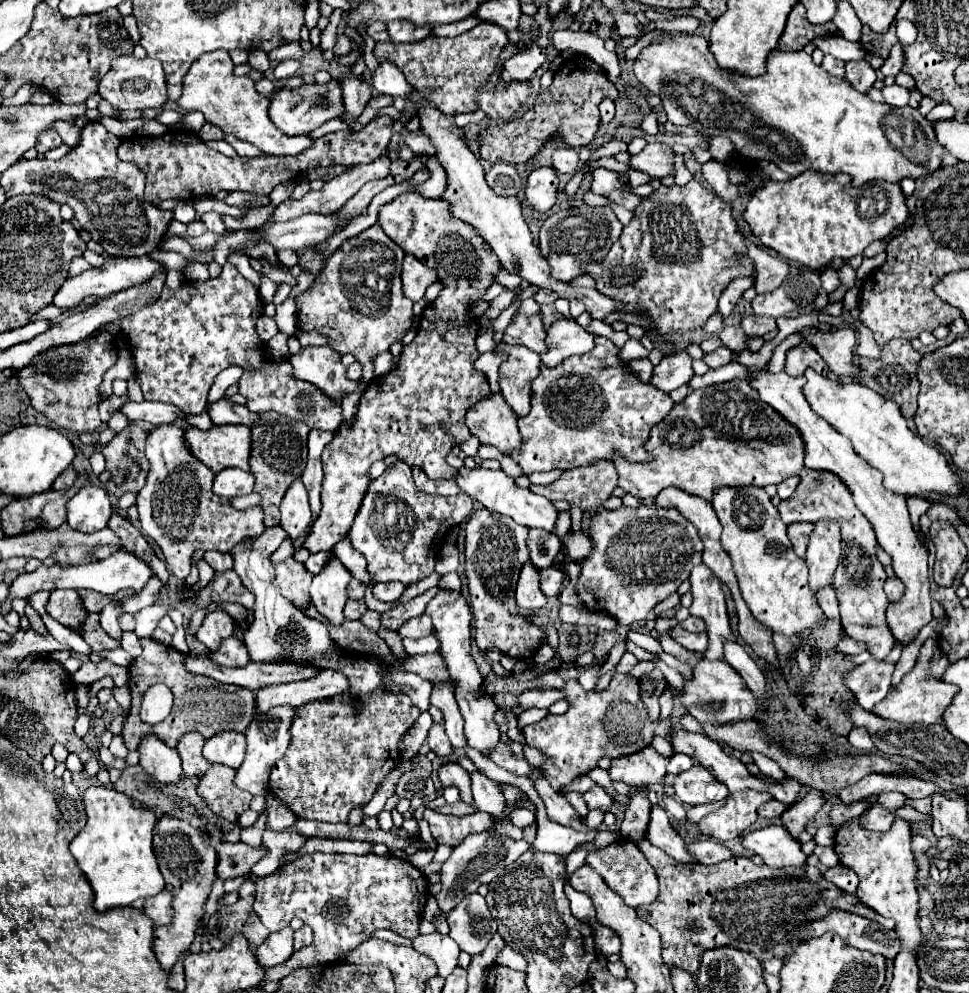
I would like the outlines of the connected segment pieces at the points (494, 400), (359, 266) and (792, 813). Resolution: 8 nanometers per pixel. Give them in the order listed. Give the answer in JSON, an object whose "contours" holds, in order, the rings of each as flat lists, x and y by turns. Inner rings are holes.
{"contours":[[[501,390,491,392,489,398,483,398,465,416,465,424,481,444,491,444,503,454,517,450,519,430,517,416,511,406,505,402]],[[377,224,367,228,355,238,349,238,327,258,327,266,315,282,311,294,299,294,299,326,309,332,315,330,329,338,331,348,341,354,351,352,357,362,363,364,363,382,373,380,371,356,377,356,393,342,401,342,405,332,411,328,413,302,403,294,401,288,401,262,403,248,399,248,383,228]],[[809,790,809,794,805,796,805,800,801,800,799,804,789,806,783,816,781,816,781,824,787,826,787,832,791,834,791,838,795,838,799,842,801,832,805,830,807,822,821,810,821,806,825,804,825,800,821,798,823,792,817,790]]]}

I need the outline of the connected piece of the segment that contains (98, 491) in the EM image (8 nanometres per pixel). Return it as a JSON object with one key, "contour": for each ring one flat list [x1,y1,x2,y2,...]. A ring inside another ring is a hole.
{"contour":[[85,486,67,502,67,524,79,532,95,532,107,528,113,512,111,500,101,486]]}

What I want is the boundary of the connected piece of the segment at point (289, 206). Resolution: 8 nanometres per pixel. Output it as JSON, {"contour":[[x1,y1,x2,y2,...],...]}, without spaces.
{"contour":[[381,156,381,158,377,158,377,160,371,162,371,164,353,166,349,172,339,174,339,176,331,178,329,182,325,182,325,186,323,186,321,190,317,190,317,192,315,192,315,190,309,190,301,200,291,200,291,198,289,198,287,202,279,204,279,206,273,210,269,222,287,222,287,220,293,220,293,218,303,216,303,214,333,214,333,212,341,210,341,208,345,206,345,202,347,202,351,196,355,196,363,184,367,184,369,180,385,178,385,176,389,174,389,164,391,164,391,160,389,160,387,156]]}

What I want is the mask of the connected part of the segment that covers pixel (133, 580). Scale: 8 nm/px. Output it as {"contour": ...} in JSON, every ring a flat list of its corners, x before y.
{"contour":[[125,548,113,552,107,560,103,562,93,562,93,564,79,564,79,566,71,566,71,568,59,568,59,566,41,566,37,572,23,572,19,574,13,584,11,584,11,596,3,606,5,612,11,610,11,598,15,596,31,596,39,590,55,590,55,588,89,588,89,590,95,590,95,592,101,592,101,594,115,594,119,590,135,590,139,592,145,582,153,576,151,572,151,566,147,562,143,562,141,558,137,558,135,554,129,554]]}

